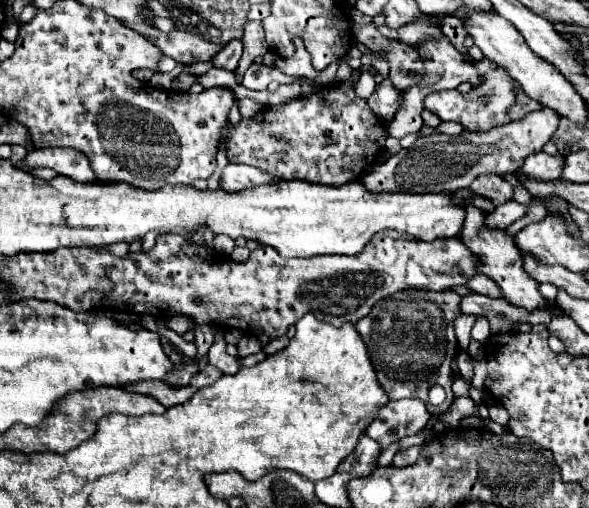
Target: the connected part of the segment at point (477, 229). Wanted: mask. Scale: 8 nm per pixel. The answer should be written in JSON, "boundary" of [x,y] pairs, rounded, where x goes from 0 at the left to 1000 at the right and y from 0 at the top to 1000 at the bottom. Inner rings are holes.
{"boundary":[[[791,404],[791,431],[788,431],[788,443],[784,443],[784,455],[781,455],[781,470],[784,478],[818,514],[818,537],[829,541],[832,549],[839,549],[852,577],[856,577],[856,589],[869,600],[879,600],[879,604],[890,604],[896,612],[907,612],[907,608],[917,608],[917,604],[934,604],[934,596],[913,577],[910,569],[910,553],[890,533],[886,526],[886,506],[873,482],[873,470],[866,463],[859,463],[856,451],[835,451],[835,447],[825,447],[825,419],[815,415],[812,407],[801,407],[801,404]]]}

